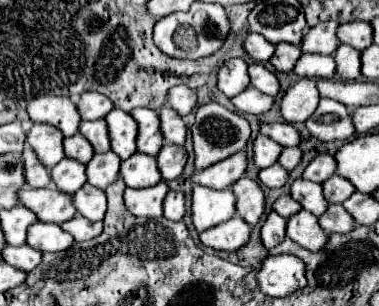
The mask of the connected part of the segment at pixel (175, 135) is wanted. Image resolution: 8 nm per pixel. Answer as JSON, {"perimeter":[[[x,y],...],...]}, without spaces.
{"perimeter":[[[162,107],[162,111],[160,111],[160,127],[162,127],[162,135],[164,135],[166,143],[184,145],[188,129],[186,129],[184,119],[172,107]]]}

